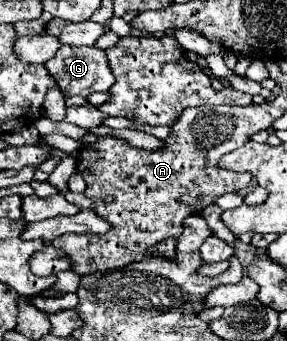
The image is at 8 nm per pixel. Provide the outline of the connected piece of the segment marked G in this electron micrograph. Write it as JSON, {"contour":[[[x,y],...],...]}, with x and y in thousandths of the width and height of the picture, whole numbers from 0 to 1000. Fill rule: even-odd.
{"contour":[[[213,132],[157,191],[226,284],[380,267],[401,243],[387,202],[366,196],[366,150],[338,138]]]}

